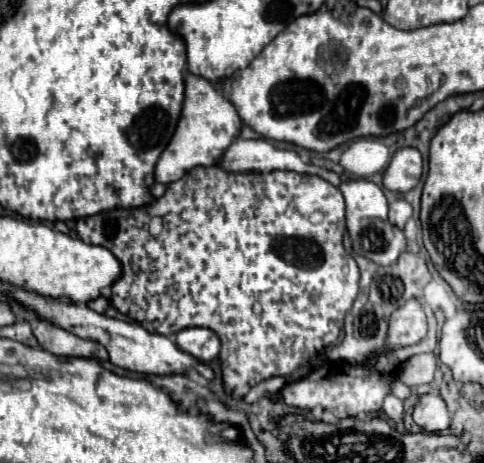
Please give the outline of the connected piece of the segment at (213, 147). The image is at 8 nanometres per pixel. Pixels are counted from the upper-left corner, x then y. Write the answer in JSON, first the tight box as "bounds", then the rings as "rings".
{"bounds":[154,73,240,183],"rings":[[[188,73],[184,77],[184,103],[182,113],[176,125],[176,131],[164,149],[164,155],[160,155],[160,163],[156,163],[154,179],[160,183],[172,183],[180,179],[184,173],[188,173],[192,167],[208,167],[214,165],[224,149],[238,137],[240,133],[240,117],[234,109],[234,105],[218,91],[208,79]]]}

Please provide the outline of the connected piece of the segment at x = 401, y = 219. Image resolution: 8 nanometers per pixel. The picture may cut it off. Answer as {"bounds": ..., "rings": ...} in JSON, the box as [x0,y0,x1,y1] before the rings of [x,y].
{"bounds":[388,199,412,229],"rings":[[[396,199],[396,201],[390,203],[388,219],[390,219],[390,223],[392,223],[394,227],[404,229],[406,221],[410,219],[410,215],[412,215],[412,207],[410,207],[410,203],[406,203],[404,199]]]}

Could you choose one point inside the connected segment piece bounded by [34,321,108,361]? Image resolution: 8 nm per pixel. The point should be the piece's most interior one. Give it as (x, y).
(57, 341)

